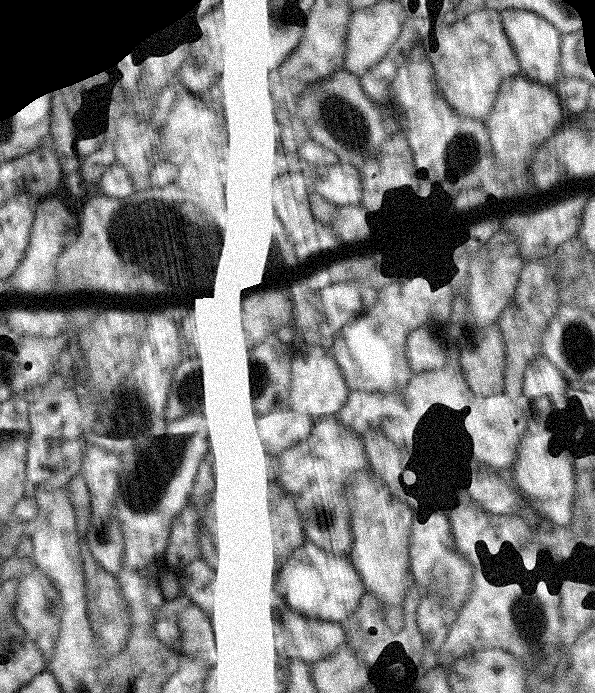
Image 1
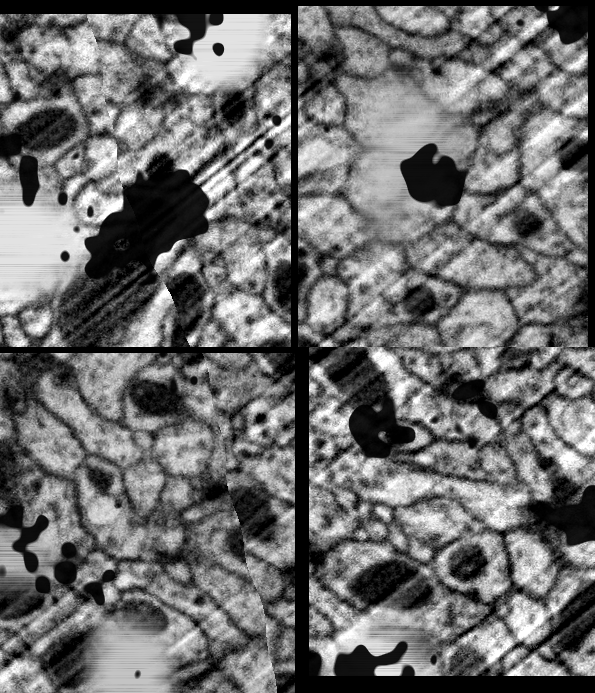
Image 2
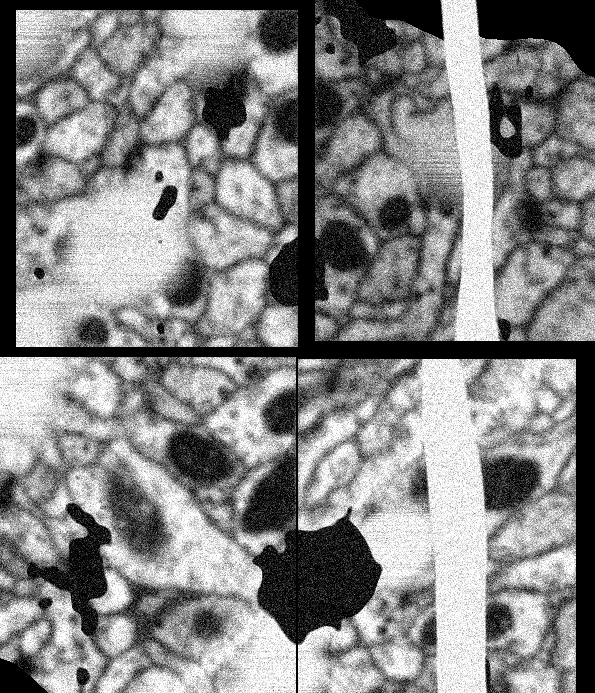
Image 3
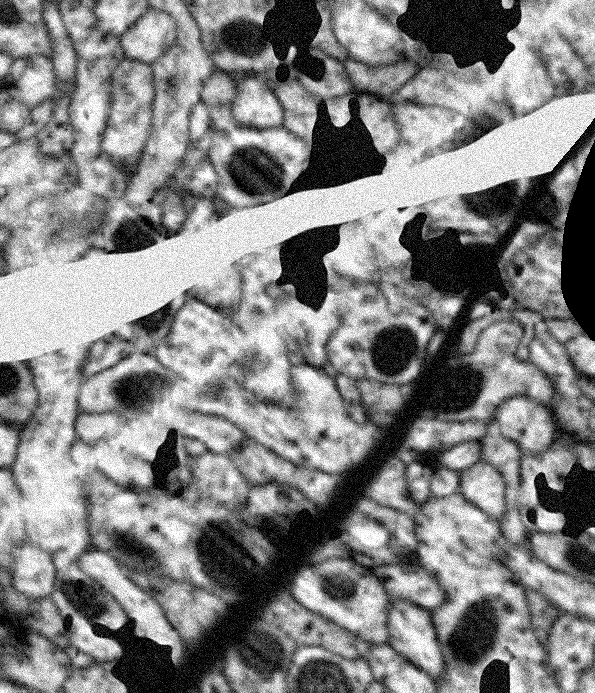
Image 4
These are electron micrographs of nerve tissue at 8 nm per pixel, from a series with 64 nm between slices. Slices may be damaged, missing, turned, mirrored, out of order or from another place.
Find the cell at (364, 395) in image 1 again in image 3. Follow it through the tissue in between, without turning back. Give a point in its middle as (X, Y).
(219, 239)

